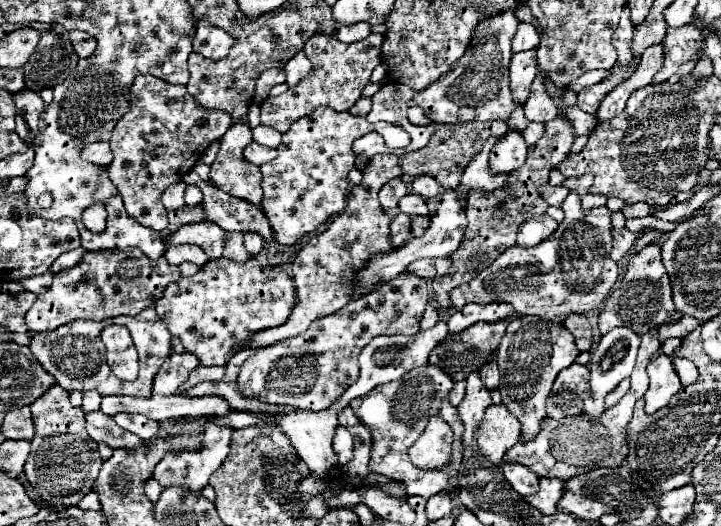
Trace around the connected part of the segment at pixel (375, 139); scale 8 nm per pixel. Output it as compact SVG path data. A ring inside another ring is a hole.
M369 132L363 138L355 140L353 142L353 150L355 150L357 156L365 156L365 158L373 158L379 152L391 152L391 148L385 146L383 136L377 134L377 132Z

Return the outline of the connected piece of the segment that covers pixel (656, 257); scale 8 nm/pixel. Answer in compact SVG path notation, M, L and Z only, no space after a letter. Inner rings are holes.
M657 244L645 246L641 252L631 256L627 274L621 280L619 288L609 294L599 310L599 332L607 334L617 326L629 326L637 334L645 334L653 326L663 326L665 322L677 322L683 314L675 310L671 296L671 282L665 266L661 264L661 248Z

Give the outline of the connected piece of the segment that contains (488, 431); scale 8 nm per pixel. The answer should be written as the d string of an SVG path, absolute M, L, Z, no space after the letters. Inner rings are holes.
M491 404L485 410L481 426L477 428L479 450L493 464L501 464L505 452L519 442L519 434L521 434L519 420L503 404Z

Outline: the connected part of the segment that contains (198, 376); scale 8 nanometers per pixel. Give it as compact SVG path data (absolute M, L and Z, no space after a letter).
M199 366L197 370L193 370L193 374L189 374L189 382L185 382L185 386L181 386L181 390L177 392L187 392L189 386L197 386L201 382L219 380L223 374L225 374L225 366Z

